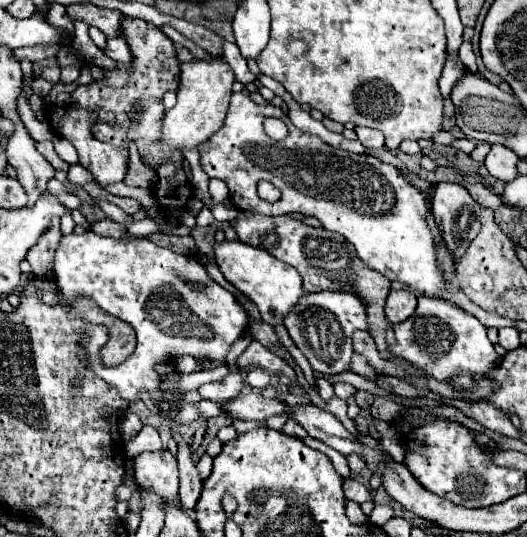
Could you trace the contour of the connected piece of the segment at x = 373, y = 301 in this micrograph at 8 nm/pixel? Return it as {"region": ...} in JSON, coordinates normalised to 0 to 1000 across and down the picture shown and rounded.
{"region":[[[452,393],[452,404],[440,412],[440,423],[452,438],[452,449],[512,467],[524,482],[554,493],[569,516],[577,520],[577,538],[584,546],[596,542],[626,542],[626,538],[657,538],[676,542],[694,564],[698,564],[698,598],[706,605],[706,628],[721,657],[732,657],[736,646],[729,639],[729,609],[732,609],[732,587],[729,587],[729,561],[740,542],[740,523],[698,501],[679,479],[672,460],[641,434],[619,430],[619,426],[596,426],[581,419],[569,408],[558,408],[554,400],[493,400],[474,393]]]}

